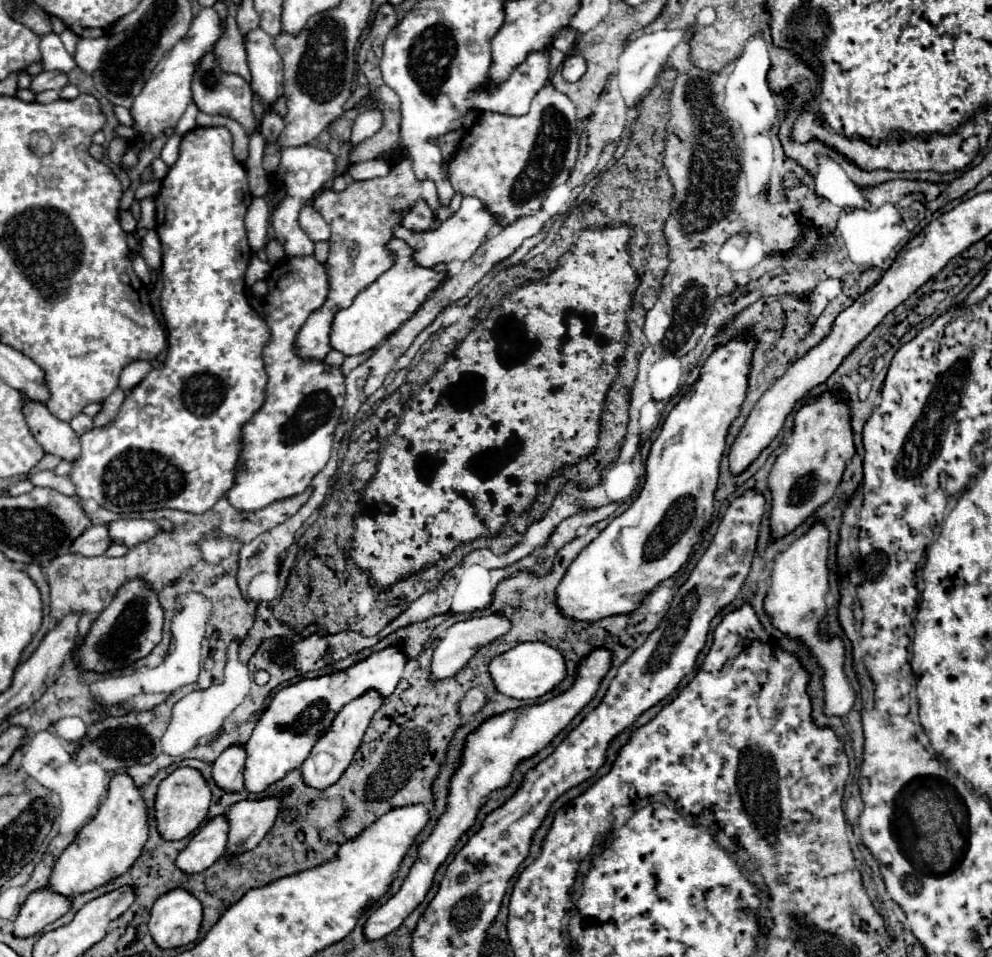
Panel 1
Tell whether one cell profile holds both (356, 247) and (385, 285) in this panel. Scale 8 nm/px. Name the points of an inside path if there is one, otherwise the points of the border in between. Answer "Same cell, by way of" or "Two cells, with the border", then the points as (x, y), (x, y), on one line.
Two cells, with the border (358, 295), (360, 292), (367, 290), (370, 284), (373, 284), (384, 272), (387, 272), (394, 266), (396, 257), (394, 252), (388, 248), (389, 244)

